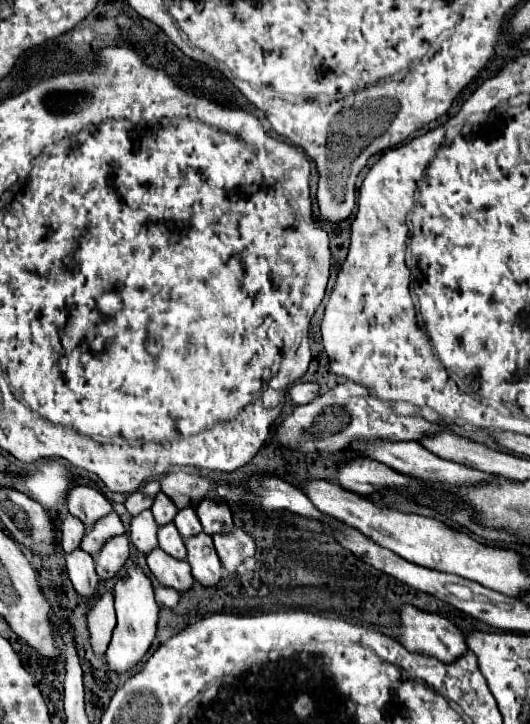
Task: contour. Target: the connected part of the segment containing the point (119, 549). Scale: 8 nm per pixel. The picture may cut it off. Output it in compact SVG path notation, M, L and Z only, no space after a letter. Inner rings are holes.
M116 536L116 538L108 540L104 544L104 548L98 552L98 556L94 558L100 580L106 582L106 580L116 578L120 574L120 570L126 566L128 556L130 556L130 548L128 548L126 536Z

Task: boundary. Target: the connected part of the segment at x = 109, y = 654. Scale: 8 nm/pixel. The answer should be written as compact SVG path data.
M130 566L126 574L118 578L114 586L114 608L116 608L116 628L112 632L112 640L106 650L106 660L110 670L114 670L116 674L124 674L130 668L134 668L148 652L156 636L158 622L158 604L154 600L154 588L150 584L150 578L138 566Z

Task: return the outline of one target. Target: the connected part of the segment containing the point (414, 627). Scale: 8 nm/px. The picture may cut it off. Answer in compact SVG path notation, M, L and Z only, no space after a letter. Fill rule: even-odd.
M404 606L400 610L400 626L398 628L400 628L400 642L410 652L418 652L422 656L434 656L436 660L440 660L444 664L452 664L454 660L458 660L460 656L464 656L468 652L464 634L448 618L442 618L438 614L428 614L428 612L420 612L412 606Z

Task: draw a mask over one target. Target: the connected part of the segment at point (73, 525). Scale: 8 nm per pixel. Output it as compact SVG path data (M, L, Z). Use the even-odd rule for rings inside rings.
M68 516L62 524L62 548L66 554L74 552L74 548L80 546L82 542L82 536L84 536L86 528L82 526L82 522L74 516Z

